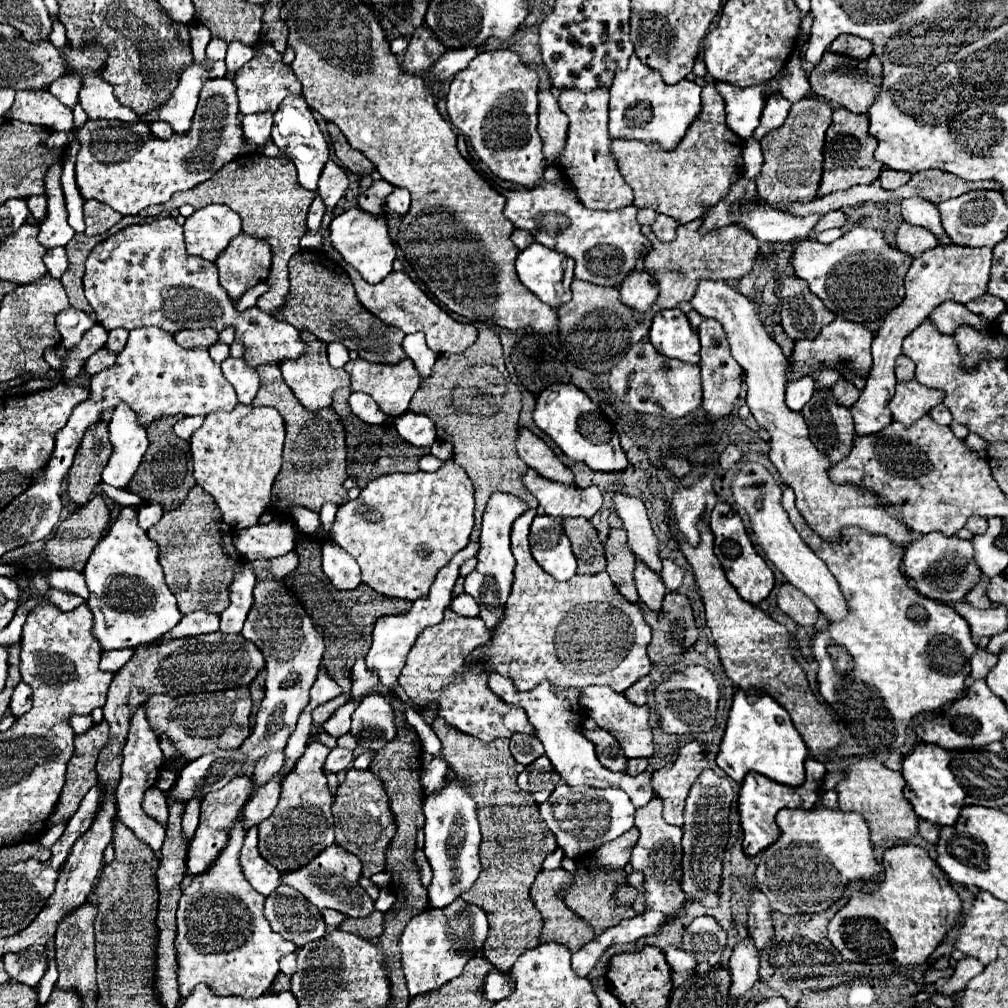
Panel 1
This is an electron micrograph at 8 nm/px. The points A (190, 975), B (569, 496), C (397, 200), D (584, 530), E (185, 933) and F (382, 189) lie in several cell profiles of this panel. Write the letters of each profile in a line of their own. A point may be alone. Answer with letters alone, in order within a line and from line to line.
A E
B
C
D
F

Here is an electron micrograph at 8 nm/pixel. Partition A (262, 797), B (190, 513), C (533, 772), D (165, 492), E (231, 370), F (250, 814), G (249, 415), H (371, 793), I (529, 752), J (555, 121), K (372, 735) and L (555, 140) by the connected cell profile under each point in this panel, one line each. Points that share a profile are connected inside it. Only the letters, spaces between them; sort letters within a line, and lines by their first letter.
A F
B
C
D
E
G
H
I
J L
K

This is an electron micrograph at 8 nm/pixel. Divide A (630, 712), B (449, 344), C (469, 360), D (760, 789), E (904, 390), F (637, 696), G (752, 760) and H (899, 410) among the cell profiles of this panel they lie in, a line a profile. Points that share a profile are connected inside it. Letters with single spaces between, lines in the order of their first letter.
A
B
C
D
E H
F
G

